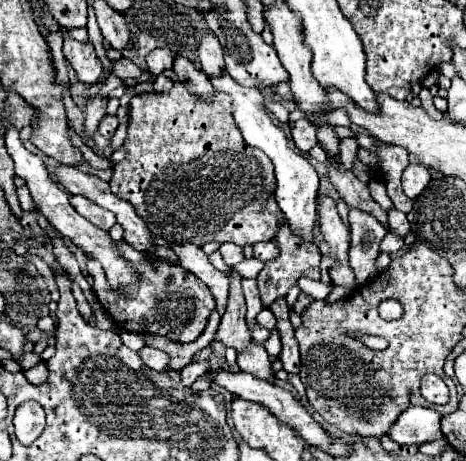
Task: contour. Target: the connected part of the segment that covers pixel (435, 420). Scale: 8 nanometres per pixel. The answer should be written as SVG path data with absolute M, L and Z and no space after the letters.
M414 406L398 416L398 420L388 430L388 436L398 444L424 444L442 436L440 414L432 408Z

